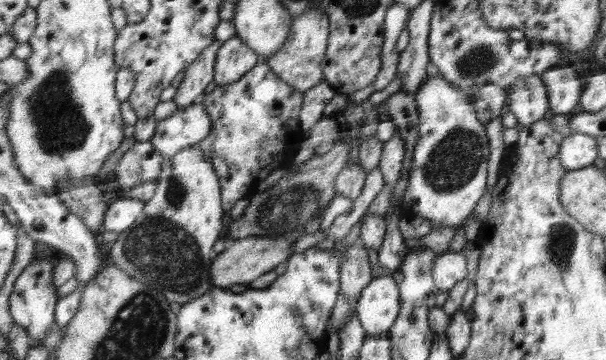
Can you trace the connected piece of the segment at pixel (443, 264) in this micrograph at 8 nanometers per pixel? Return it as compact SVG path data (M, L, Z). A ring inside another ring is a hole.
M446 251L436 256L432 267L436 288L449 291L457 283L463 281L467 275L467 260L464 252Z

